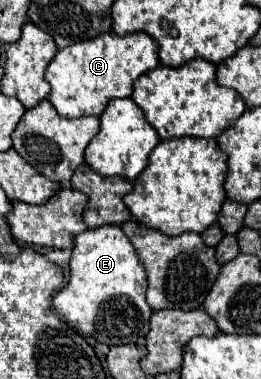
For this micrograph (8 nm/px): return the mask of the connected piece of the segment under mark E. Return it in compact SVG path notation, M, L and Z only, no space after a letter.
M106 224L74 236L70 280L52 298L52 308L84 338L114 344L144 344L150 306L146 304L146 272L120 226Z

